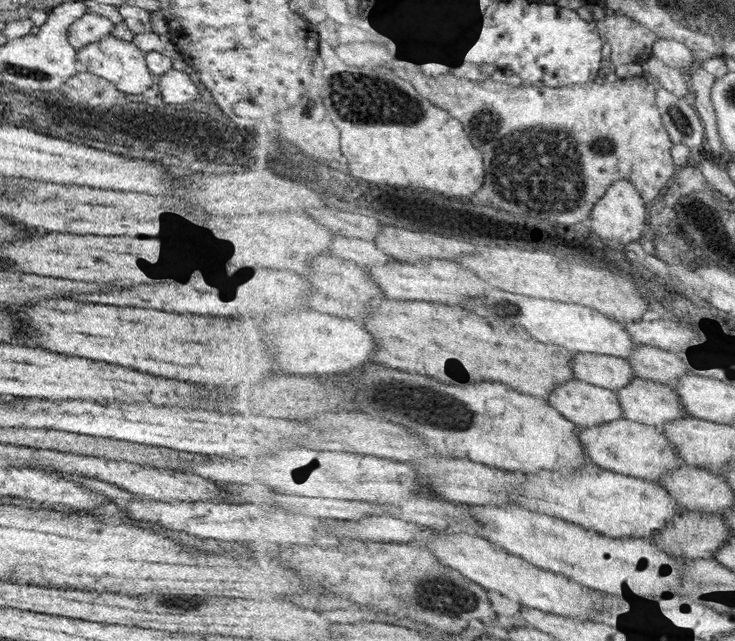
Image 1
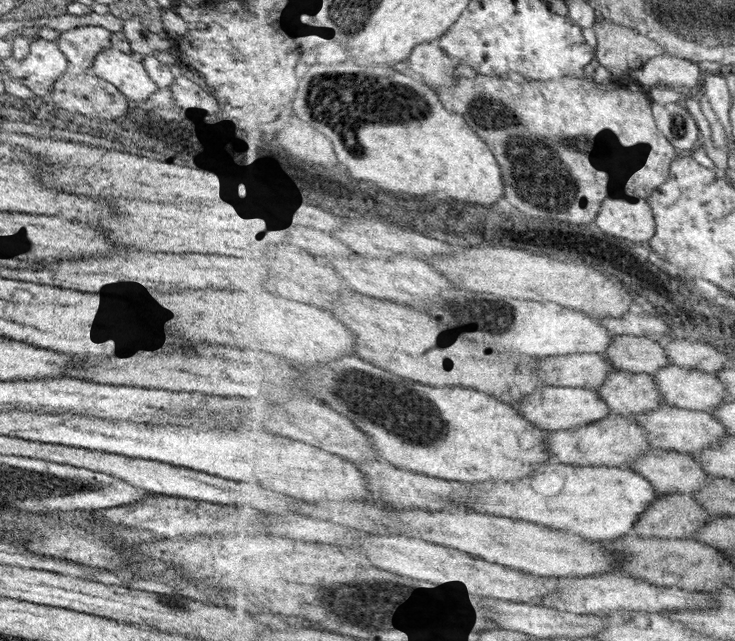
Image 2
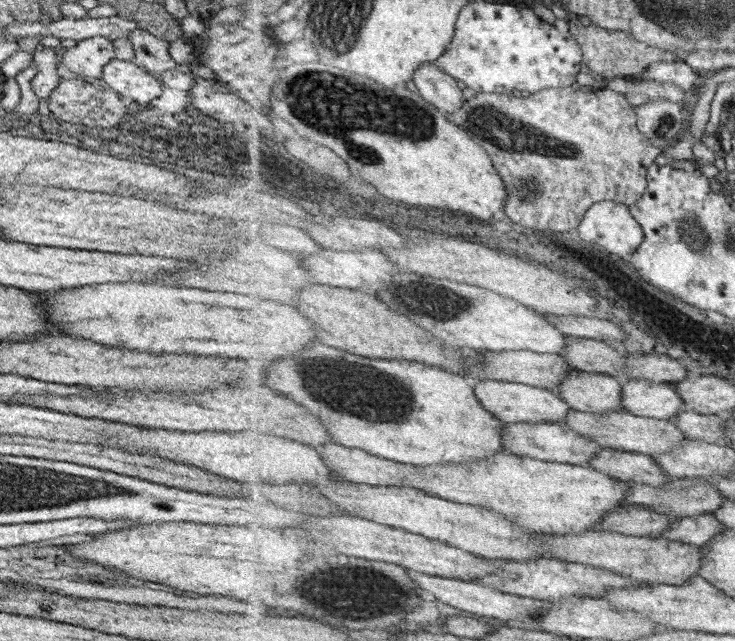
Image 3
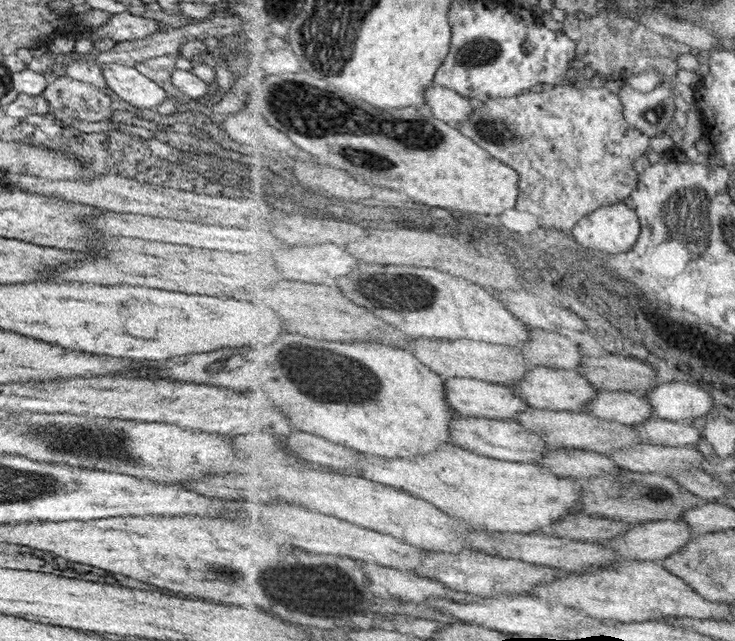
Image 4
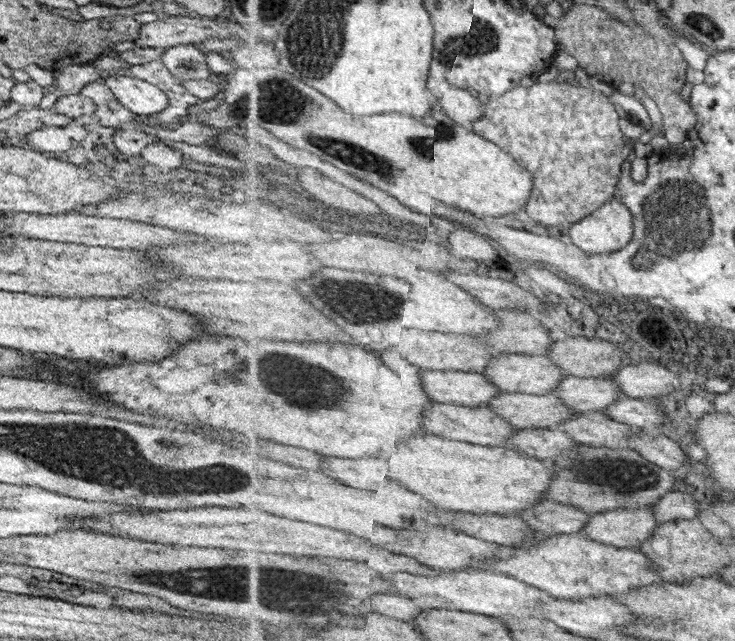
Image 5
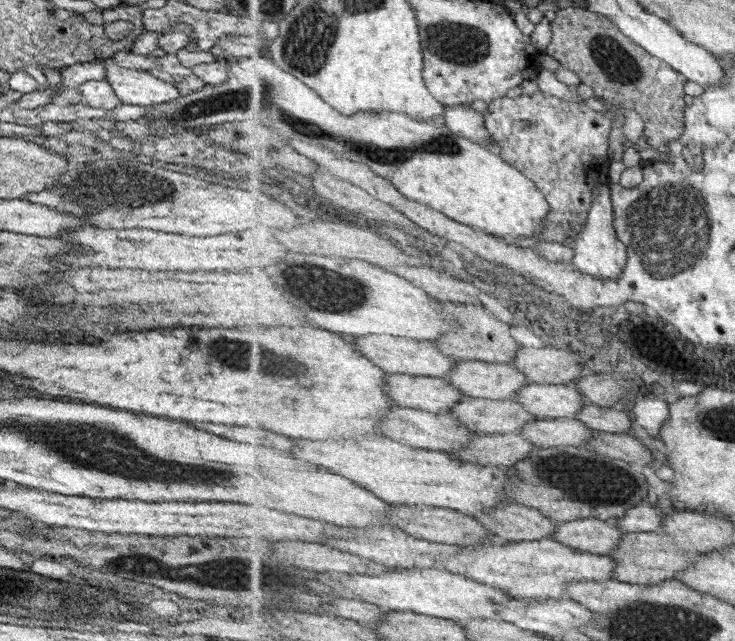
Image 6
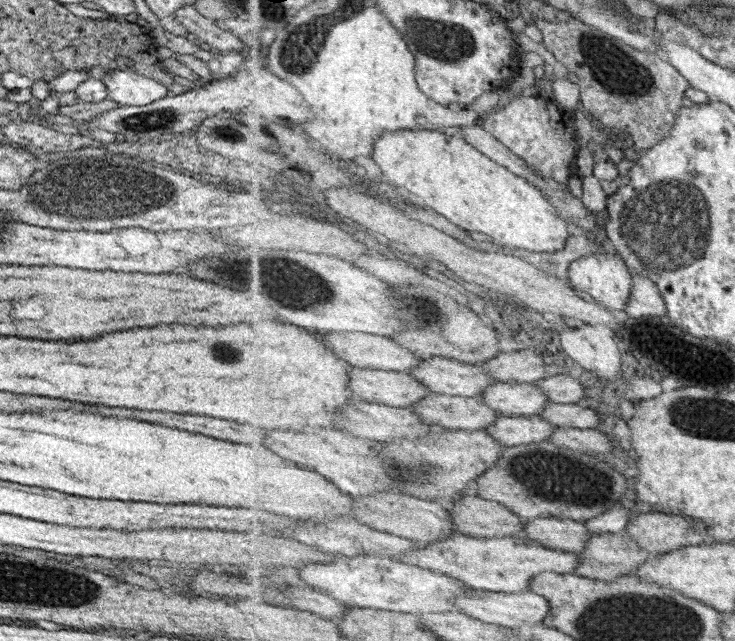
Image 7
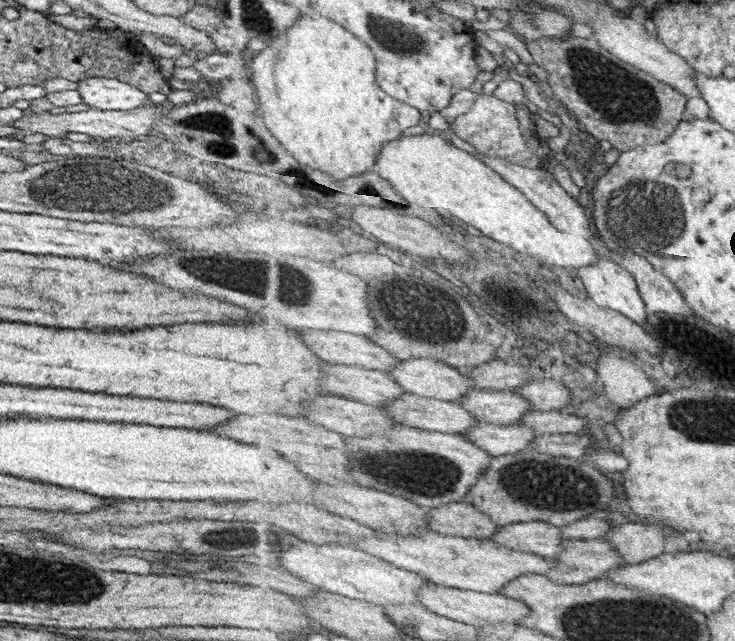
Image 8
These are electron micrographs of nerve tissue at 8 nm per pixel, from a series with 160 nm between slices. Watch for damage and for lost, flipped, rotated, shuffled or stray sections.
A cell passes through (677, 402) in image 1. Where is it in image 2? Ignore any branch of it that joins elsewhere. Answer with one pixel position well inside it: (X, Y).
(630, 392)

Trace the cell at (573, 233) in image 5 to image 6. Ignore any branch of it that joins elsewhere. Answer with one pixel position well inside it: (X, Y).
(598, 251)

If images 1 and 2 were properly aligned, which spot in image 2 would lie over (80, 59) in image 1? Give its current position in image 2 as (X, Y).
(74, 60)

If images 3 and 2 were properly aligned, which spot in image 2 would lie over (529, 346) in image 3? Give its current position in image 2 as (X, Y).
(539, 348)

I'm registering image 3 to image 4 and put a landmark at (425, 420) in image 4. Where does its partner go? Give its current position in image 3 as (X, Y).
(435, 423)

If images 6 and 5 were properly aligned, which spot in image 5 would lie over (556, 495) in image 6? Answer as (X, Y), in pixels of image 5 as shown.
(558, 486)

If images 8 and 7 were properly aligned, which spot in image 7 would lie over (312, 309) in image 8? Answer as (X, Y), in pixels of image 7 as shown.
(297, 304)

